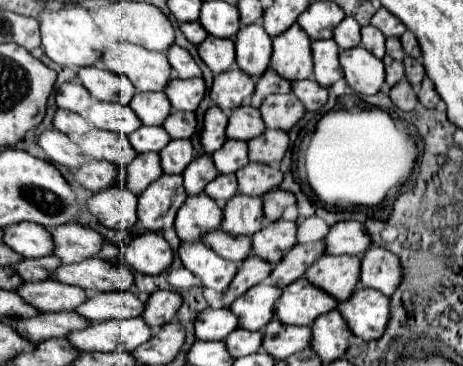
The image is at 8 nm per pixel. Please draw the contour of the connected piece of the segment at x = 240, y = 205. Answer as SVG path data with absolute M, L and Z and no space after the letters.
M237 194L225 204L225 218L221 230L229 234L253 236L263 226L263 200Z

